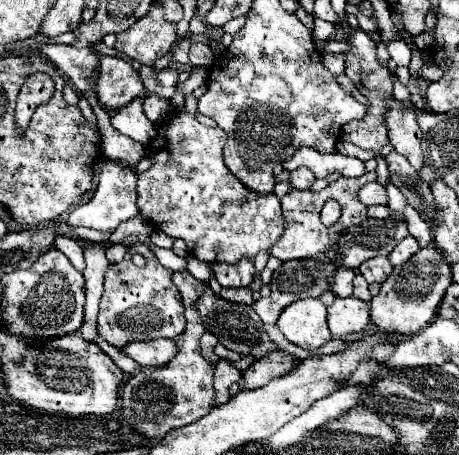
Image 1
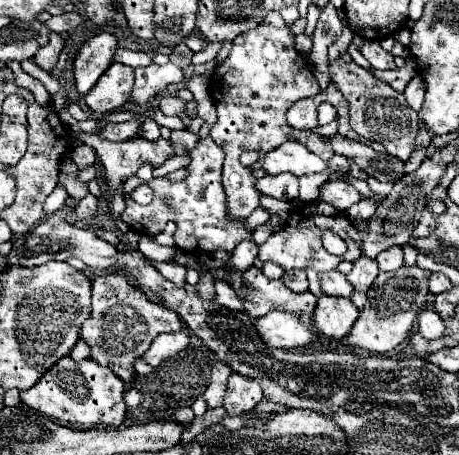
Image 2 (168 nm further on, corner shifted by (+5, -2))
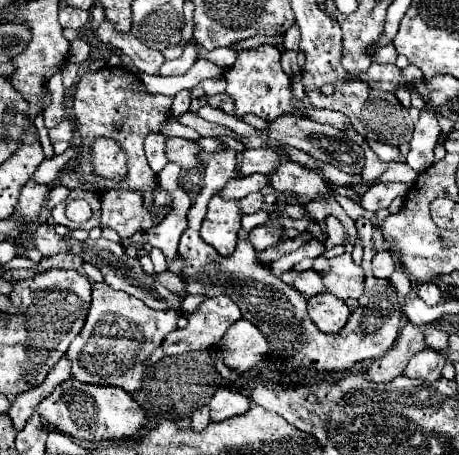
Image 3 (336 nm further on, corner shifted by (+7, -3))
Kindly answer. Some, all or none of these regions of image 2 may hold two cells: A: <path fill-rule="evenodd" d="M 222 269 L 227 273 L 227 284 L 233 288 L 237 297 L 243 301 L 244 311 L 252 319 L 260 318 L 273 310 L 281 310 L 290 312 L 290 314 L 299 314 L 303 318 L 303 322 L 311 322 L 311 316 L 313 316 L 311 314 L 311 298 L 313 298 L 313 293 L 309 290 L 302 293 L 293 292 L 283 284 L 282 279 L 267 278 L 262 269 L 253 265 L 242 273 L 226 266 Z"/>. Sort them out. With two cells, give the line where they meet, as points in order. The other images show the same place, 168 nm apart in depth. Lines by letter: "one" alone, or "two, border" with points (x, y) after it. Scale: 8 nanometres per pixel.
A: one

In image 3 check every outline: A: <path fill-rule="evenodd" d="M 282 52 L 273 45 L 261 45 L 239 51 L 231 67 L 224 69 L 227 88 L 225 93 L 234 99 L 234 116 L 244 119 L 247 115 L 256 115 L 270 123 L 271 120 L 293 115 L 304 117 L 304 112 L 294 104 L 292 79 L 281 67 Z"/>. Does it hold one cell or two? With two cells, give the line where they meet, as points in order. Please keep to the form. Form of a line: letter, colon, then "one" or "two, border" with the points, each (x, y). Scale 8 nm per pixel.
A: one

